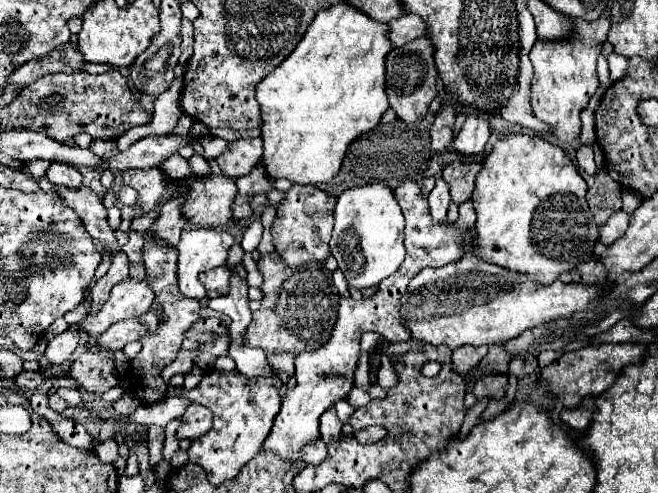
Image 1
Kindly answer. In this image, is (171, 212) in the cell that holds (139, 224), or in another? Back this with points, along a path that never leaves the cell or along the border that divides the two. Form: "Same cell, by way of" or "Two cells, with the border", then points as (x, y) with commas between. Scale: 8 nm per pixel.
Two cells, with the border (149, 230), (152, 223), (155, 223), (161, 208), (165, 205), (165, 201)

